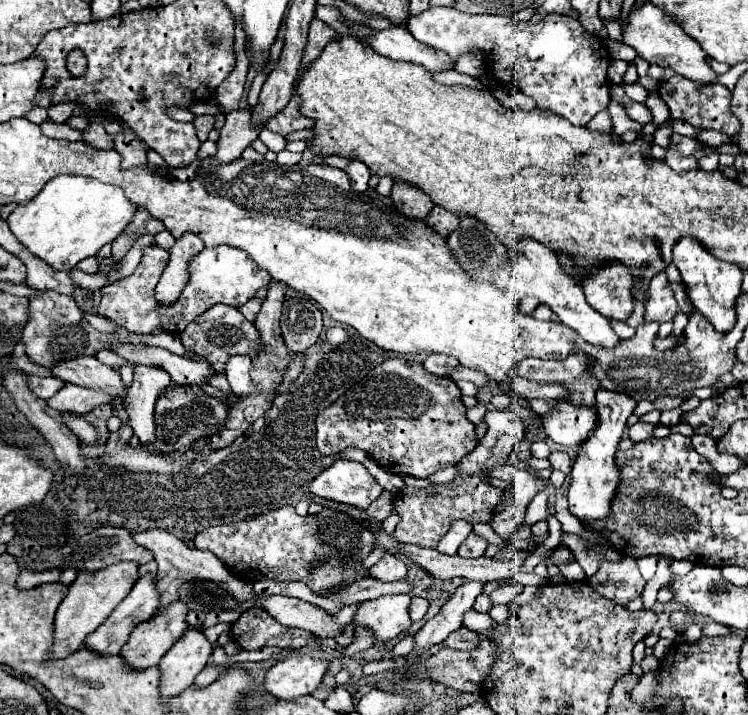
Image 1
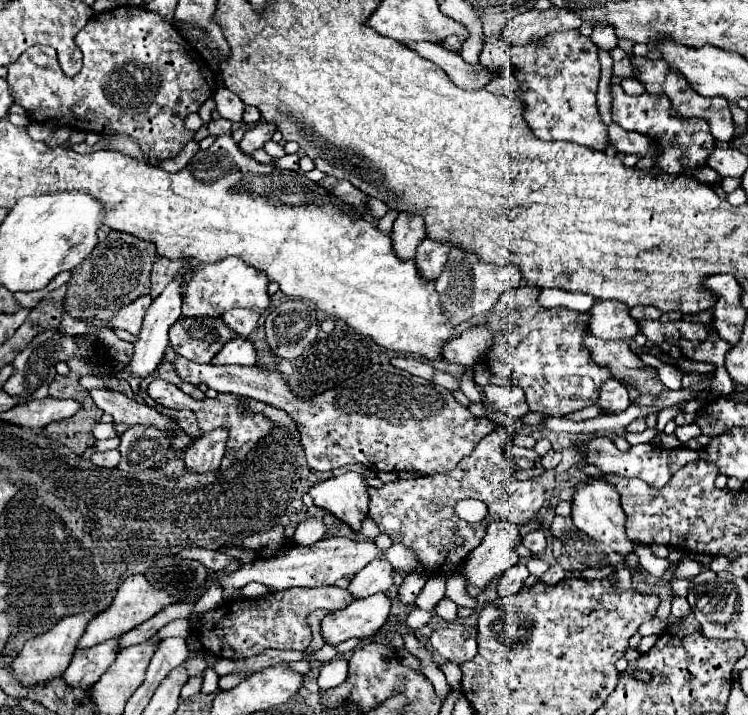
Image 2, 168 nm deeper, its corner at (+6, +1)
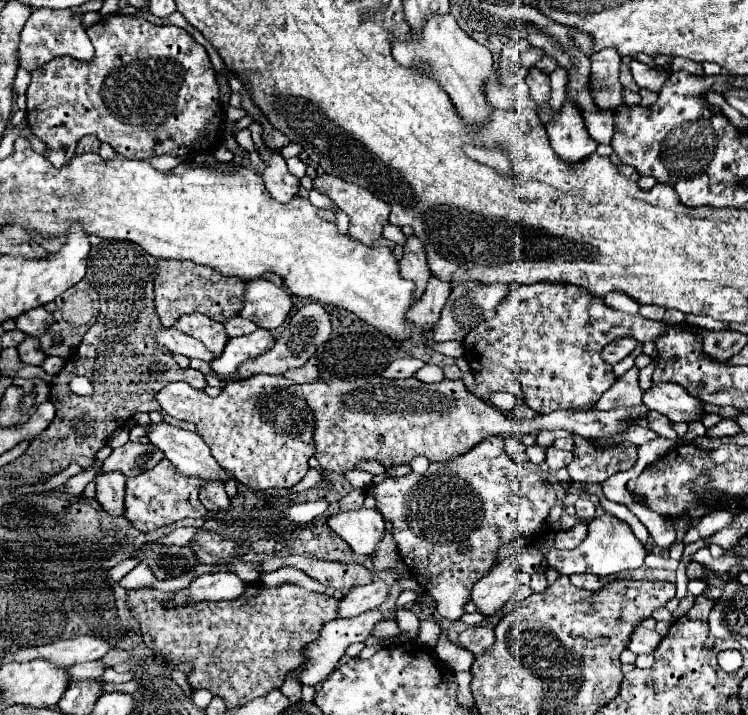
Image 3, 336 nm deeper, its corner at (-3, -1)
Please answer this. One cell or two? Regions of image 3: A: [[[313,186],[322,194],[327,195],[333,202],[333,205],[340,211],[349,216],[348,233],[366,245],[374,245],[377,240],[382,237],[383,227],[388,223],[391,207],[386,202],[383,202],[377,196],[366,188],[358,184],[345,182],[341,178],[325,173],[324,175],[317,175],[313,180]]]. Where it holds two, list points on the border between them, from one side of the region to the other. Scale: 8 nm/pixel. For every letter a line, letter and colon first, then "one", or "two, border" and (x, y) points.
A: one

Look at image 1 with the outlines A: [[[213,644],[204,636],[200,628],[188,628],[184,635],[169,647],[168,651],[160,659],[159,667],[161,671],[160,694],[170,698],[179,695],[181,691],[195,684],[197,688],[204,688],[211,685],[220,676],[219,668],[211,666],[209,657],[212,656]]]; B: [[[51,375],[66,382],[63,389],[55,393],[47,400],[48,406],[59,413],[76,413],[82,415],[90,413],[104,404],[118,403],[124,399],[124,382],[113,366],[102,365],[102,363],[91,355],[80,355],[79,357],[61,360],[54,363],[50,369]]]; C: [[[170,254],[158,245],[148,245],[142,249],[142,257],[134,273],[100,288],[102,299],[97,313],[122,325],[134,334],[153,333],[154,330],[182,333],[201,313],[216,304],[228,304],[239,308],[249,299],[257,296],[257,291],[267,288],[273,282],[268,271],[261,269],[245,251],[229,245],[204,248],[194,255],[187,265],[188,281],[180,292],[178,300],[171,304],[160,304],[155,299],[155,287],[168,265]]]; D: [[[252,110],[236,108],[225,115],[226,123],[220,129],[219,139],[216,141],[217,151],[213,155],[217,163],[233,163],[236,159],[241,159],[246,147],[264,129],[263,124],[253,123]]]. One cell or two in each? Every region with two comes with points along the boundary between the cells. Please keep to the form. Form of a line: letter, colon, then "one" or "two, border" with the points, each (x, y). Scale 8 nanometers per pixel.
A: two, border (209, 662), (197, 674), (193, 680), (194, 683)
B: two, border (66, 383), (68, 381), (74, 382), (82, 386), (106, 391), (112, 396), (114, 402)
C: one
D: one

